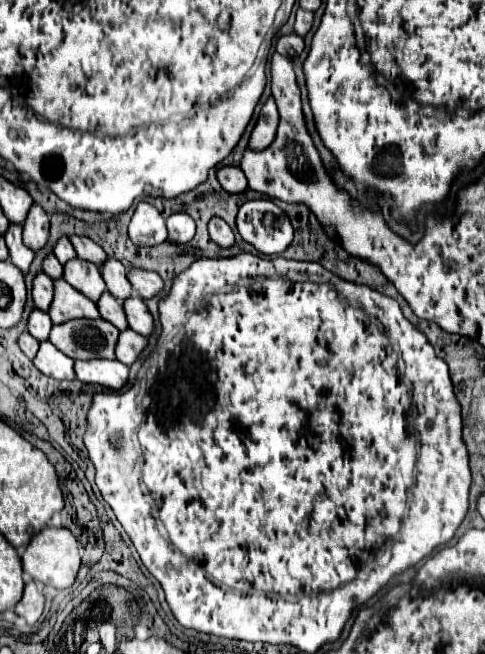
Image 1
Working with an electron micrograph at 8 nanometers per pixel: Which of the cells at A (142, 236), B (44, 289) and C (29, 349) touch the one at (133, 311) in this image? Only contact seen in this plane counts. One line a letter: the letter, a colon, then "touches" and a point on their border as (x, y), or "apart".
A: apart
B: apart
C: apart

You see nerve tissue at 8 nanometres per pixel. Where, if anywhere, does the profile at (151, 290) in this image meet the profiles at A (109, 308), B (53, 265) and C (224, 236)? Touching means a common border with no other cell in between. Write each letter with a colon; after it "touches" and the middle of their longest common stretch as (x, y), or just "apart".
A: apart
B: apart
C: apart

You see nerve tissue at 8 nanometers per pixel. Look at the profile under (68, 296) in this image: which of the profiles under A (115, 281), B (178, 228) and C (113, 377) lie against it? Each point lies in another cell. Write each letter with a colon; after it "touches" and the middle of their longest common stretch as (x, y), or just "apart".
A: apart
B: apart
C: apart

